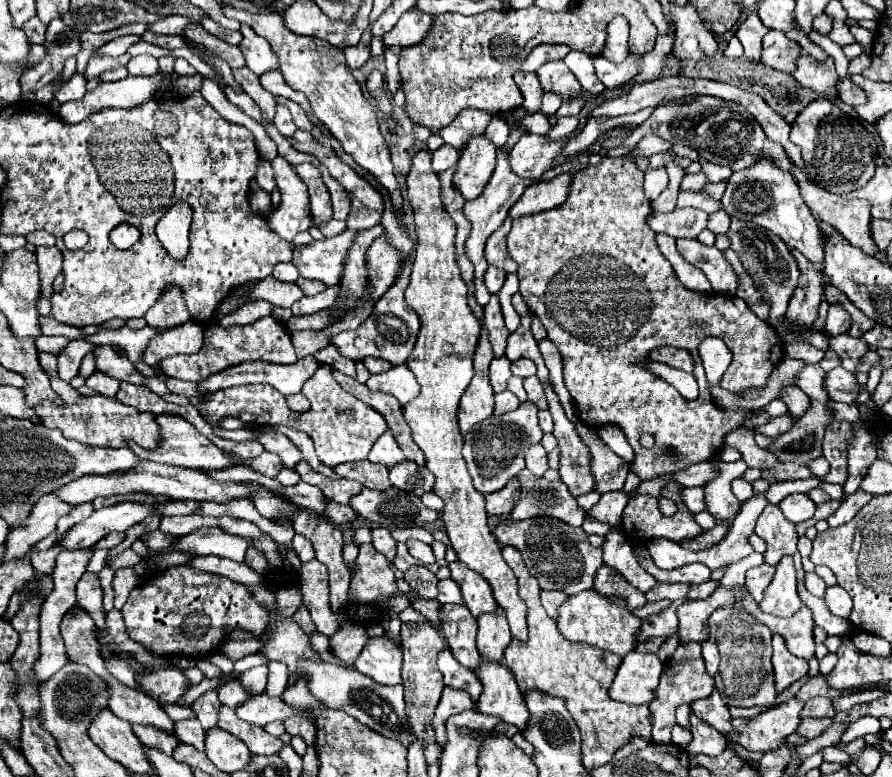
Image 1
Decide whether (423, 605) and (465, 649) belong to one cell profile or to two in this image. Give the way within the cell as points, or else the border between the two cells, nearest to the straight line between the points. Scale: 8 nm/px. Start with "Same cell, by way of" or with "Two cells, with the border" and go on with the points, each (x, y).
Two cells, with the border (441, 631), (442, 624), (440, 624), (439, 615), (442, 606)

